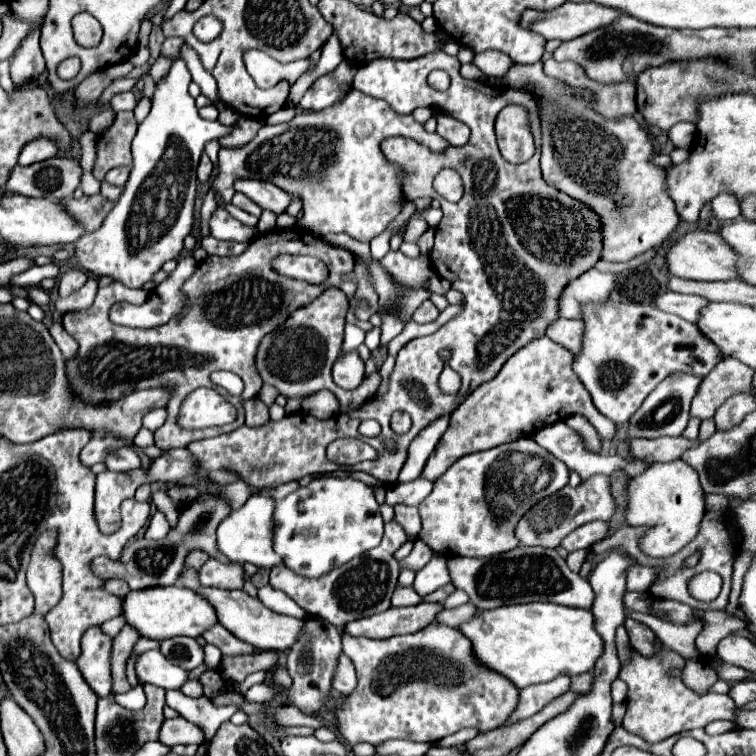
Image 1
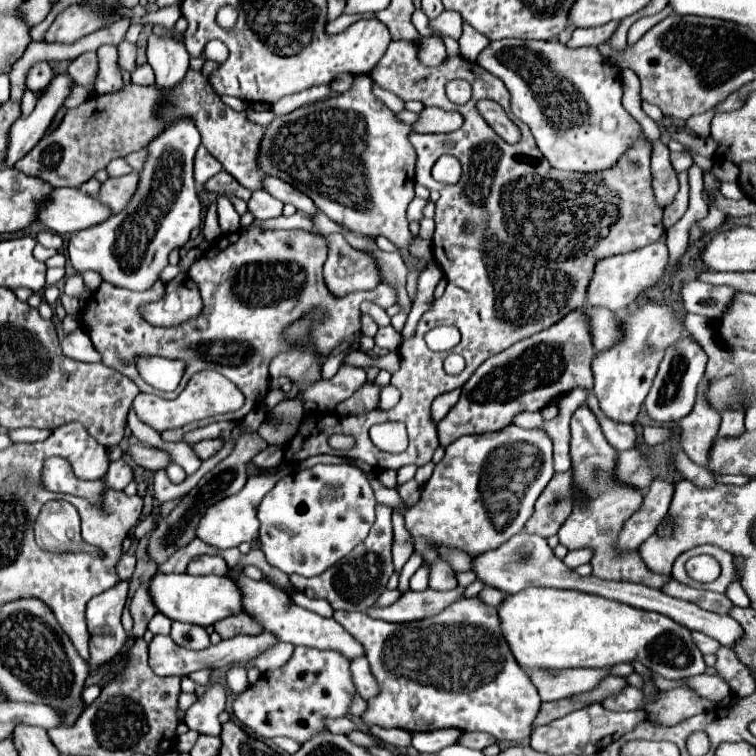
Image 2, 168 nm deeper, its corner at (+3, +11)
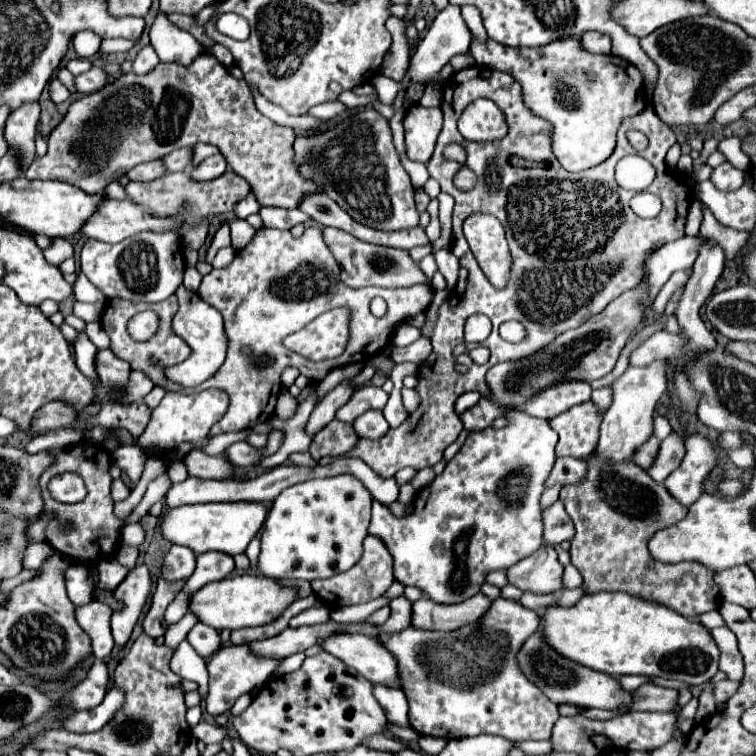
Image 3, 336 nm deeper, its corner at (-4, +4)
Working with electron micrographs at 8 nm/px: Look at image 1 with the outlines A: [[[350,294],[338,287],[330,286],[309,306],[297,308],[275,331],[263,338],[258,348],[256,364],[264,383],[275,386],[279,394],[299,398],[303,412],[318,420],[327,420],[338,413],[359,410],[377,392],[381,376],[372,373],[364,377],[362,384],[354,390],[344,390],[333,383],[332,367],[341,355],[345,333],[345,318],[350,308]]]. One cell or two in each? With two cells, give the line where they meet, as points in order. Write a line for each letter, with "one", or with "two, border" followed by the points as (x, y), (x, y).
A: two, border (300, 399), (325, 388), (337, 399), (340, 411)

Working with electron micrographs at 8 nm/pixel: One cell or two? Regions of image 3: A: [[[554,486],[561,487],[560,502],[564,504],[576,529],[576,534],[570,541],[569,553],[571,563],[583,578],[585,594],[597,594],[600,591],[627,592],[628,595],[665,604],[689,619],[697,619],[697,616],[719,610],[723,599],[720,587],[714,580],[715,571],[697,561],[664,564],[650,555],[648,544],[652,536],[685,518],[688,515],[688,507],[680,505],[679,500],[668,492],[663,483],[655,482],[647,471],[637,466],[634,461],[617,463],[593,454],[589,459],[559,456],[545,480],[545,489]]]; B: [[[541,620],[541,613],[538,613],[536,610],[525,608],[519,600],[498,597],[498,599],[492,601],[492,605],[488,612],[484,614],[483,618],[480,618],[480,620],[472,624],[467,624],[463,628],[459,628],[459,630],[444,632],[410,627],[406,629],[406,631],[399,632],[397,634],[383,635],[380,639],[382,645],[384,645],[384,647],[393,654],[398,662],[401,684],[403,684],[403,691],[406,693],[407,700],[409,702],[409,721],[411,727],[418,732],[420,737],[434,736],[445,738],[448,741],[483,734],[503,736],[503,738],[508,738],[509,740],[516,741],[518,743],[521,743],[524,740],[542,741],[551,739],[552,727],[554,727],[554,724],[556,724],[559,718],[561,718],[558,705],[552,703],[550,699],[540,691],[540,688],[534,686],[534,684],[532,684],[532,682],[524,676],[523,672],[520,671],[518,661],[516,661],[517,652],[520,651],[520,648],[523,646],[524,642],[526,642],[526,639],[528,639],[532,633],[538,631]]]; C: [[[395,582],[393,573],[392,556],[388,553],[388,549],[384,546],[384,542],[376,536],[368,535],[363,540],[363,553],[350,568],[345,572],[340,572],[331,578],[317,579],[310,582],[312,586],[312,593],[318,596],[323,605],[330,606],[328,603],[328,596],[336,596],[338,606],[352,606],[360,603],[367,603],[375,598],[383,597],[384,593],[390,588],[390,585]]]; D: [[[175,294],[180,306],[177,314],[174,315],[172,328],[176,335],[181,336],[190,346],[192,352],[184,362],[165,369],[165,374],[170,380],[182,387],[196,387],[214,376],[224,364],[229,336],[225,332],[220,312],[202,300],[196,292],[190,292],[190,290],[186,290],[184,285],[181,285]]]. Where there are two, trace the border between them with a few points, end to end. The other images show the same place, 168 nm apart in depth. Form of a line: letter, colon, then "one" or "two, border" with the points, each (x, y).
A: two, border (587, 459), (588, 469), (585, 477), (579, 483), (561, 487)
B: one
C: one
D: one

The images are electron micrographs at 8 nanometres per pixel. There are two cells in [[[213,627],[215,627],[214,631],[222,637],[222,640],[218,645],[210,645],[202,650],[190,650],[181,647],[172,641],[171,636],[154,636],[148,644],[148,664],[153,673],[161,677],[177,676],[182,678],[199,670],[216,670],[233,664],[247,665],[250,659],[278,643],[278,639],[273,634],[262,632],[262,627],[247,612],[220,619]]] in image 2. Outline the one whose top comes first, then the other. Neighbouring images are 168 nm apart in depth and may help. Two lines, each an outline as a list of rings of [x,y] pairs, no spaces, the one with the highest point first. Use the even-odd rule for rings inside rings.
[[[247,612],[220,619],[213,627],[215,627],[214,631],[222,637],[222,640],[238,637],[241,634],[255,636],[262,632],[262,627],[259,626]]]
[[[261,632],[255,636],[241,634],[238,637],[232,637],[221,640],[218,645],[210,645],[202,650],[190,650],[172,641],[171,636],[156,635],[148,644],[148,664],[153,673],[161,677],[177,676],[182,678],[199,670],[216,670],[227,665],[247,665],[250,659],[278,643],[278,639],[271,633]]]

